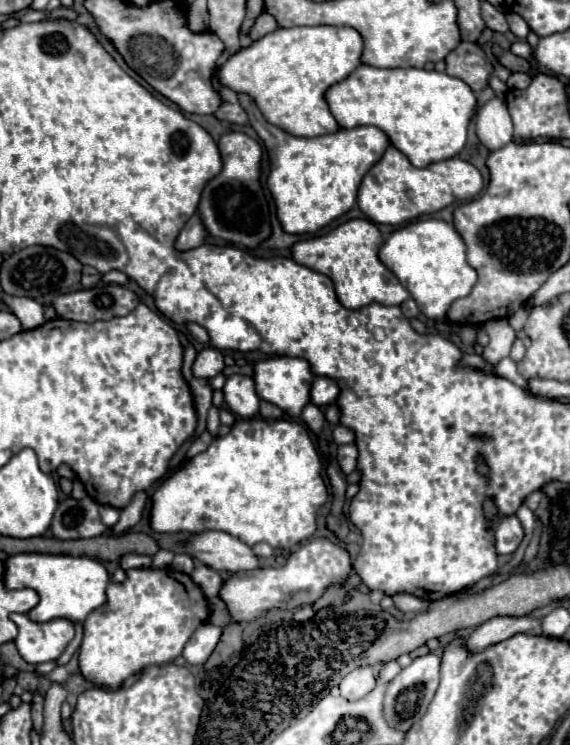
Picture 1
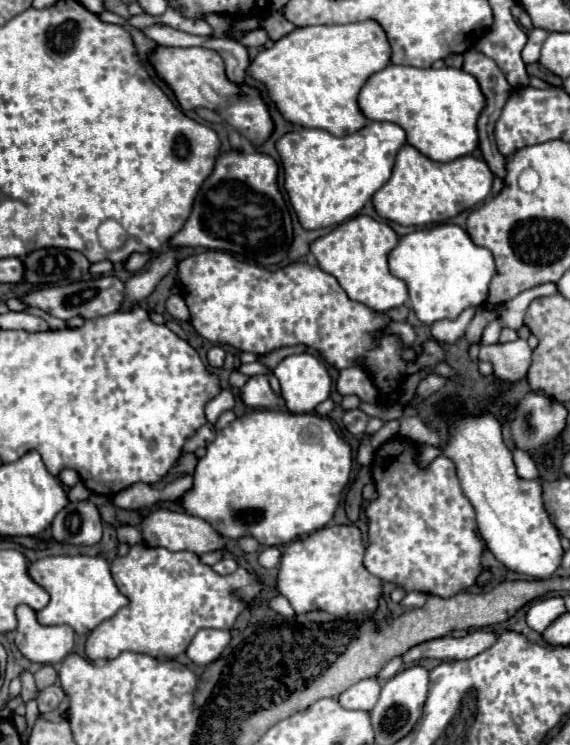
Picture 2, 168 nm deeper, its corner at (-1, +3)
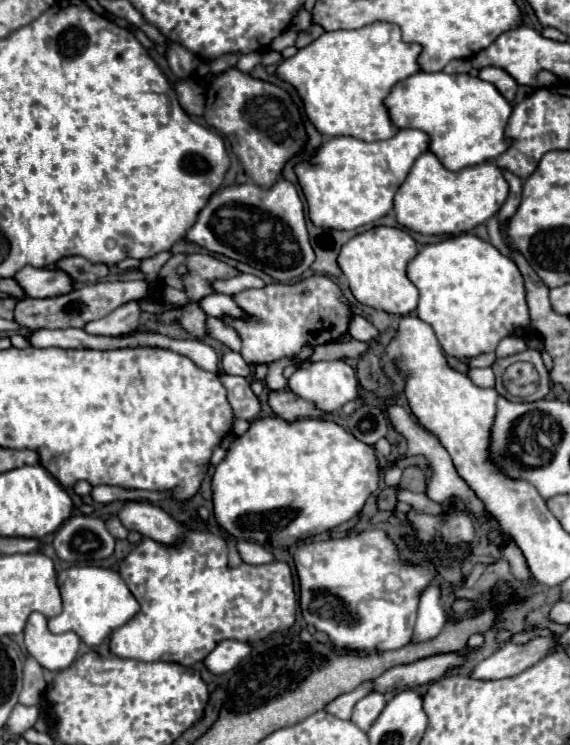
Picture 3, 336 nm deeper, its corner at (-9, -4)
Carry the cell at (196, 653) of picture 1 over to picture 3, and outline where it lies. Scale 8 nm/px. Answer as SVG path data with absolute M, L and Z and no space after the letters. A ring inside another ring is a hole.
M220 641L218 647L204 659L204 665L214 673L222 675L236 667L244 657L248 657L252 651L252 645L240 643L240 641Z

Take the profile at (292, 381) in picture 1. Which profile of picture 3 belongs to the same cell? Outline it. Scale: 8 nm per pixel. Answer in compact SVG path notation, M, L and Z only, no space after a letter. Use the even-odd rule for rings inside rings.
M316 361L308 369L298 369L288 379L288 385L290 391L328 413L356 399L360 389L356 371L346 361Z

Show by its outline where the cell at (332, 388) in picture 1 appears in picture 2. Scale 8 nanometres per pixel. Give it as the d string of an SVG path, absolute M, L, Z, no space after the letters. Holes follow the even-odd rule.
M346 368L340 370L338 380L336 380L336 392L346 396L346 394L356 394L362 402L376 402L376 388L372 380L364 374L362 368Z

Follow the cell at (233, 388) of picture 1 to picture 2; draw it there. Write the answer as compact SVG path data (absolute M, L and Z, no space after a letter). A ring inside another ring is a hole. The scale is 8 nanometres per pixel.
M264 374L248 378L248 382L240 388L240 398L250 408L274 408L282 404L282 398L272 392L268 376Z

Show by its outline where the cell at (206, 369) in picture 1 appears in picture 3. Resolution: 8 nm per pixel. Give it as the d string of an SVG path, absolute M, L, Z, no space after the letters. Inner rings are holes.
M226 351L222 357L222 371L228 375L240 375L240 377L250 377L252 369L248 363L242 359L240 353L236 351Z

